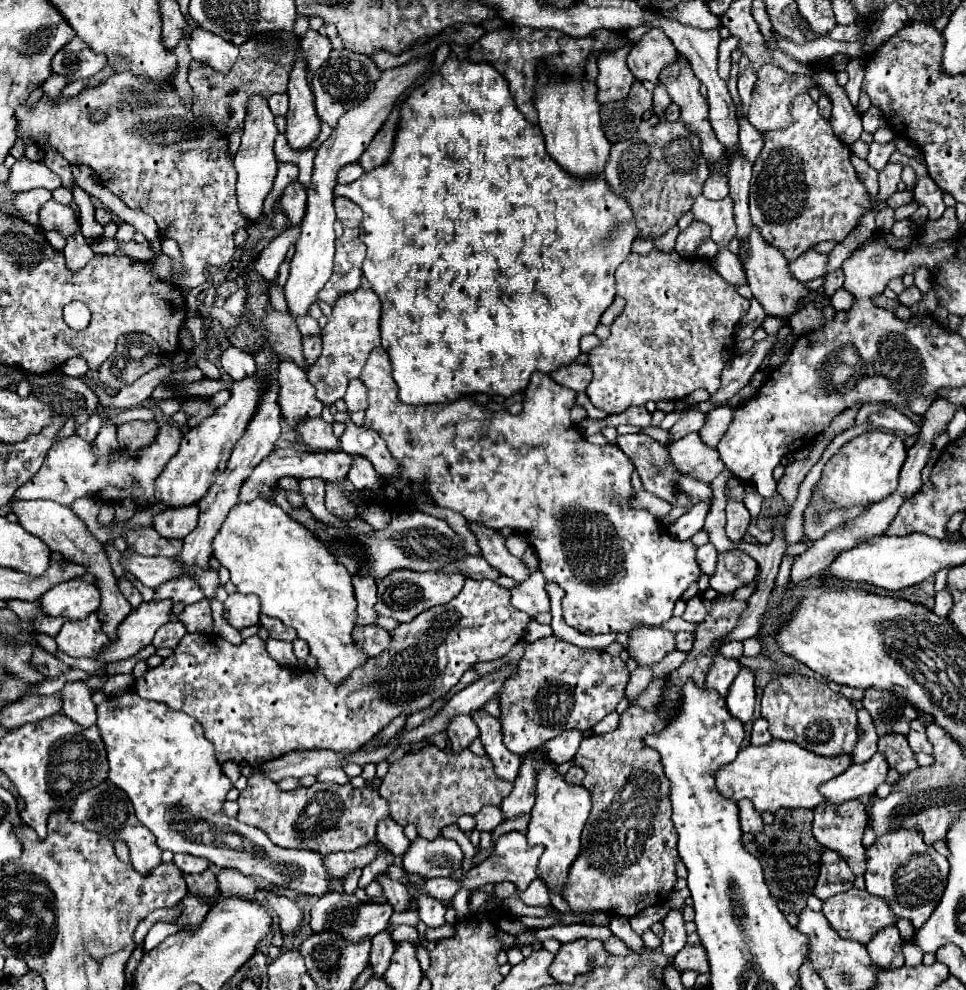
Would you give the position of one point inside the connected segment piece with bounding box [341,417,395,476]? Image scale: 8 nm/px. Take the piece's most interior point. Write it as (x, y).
(356, 439)

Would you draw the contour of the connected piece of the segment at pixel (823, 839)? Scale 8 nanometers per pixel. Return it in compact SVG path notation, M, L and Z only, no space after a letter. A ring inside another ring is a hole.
M851 800L851 802L843 802L843 804L819 804L815 810L815 820L813 820L813 836L817 838L817 842L825 848L831 850L839 850L839 854L843 854L843 858L847 860L849 868L855 874L863 874L865 866L867 866L867 856L865 856L865 846L863 846L863 832L867 826L867 812L865 812L865 804L861 800Z

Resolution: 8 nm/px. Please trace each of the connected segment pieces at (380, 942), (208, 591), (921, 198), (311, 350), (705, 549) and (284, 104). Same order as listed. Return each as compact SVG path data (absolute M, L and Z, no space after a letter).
M383 930L375 938L371 938L369 962L373 966L373 974L385 974L385 970L387 970L387 966L391 962L393 950L395 950L395 942L391 940L389 930Z
M195 568L195 570L193 570L193 576L195 576L195 580L199 582L199 586L203 586L205 596L207 596L207 598L213 598L213 594L215 594L215 590L217 590L217 586L219 586L217 572L213 572L211 568L207 568L207 570Z
M923 176L915 180L913 192L915 192L915 202L927 206L929 220L939 220L941 214L945 212L943 192L939 190L939 186L935 186L935 182L929 176Z
M321 334L303 336L303 354L305 354L307 366L311 366L319 358L319 354L321 354Z
M705 544L697 548L697 564L701 572L711 576L715 572L715 562L717 562L717 550L713 544Z
M285 92L283 94L275 94L269 100L269 108L271 108L273 116L285 116L287 114L287 108L289 108L289 96Z

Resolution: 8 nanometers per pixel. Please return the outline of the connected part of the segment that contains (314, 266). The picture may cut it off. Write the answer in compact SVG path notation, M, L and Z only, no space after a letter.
M411 60L409 66L399 66L399 68L391 68L385 70L379 78L379 82L375 84L375 90L367 96L367 100L363 100L359 106L355 106L353 110L349 110L347 114L343 114L343 118L339 118L337 126L333 128L333 134L319 146L317 156L315 156L315 168L313 168L313 178L311 178L311 186L307 188L307 212L303 218L303 226L301 226L301 236L295 242L295 256L291 260L291 274L289 280L285 284L285 298L287 298L287 306L289 312L293 316L305 316L307 308L317 302L317 294L319 290L325 286L325 282L331 276L331 268L333 268L333 254L335 254L335 232L333 232L333 224L335 224L335 208L333 208L333 188L337 186L337 174L343 166L357 162L359 156L365 152L365 148L369 146L371 138L375 136L375 132L379 130L379 126L387 120L389 112L395 106L395 100L413 84L413 80L425 72L427 60Z

